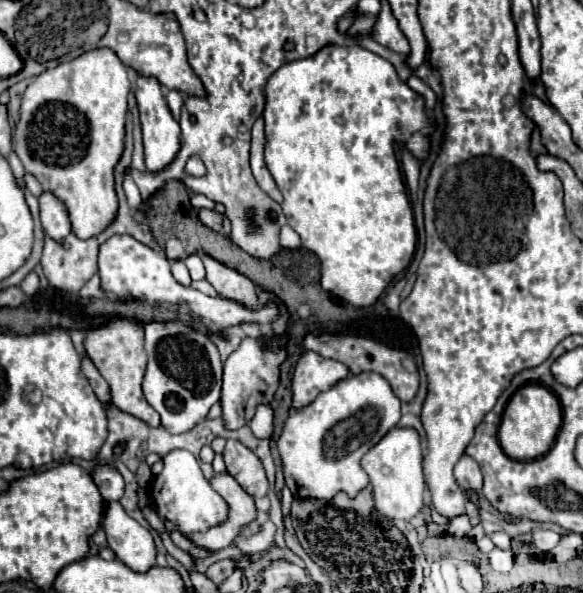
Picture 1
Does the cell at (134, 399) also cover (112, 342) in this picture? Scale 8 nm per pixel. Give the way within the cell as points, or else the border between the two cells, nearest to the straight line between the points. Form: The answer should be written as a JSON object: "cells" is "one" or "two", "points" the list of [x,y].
{"cells":"one","points":[[128,401]]}

